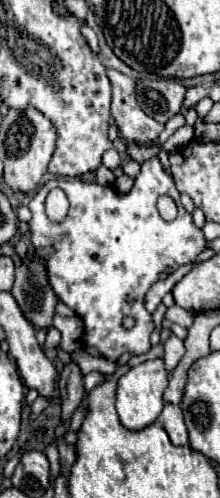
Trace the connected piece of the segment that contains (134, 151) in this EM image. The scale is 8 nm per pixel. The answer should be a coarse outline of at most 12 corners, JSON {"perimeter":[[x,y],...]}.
{"perimeter":[[127,144],[127,155],[139,163],[159,153],[155,145]]}

